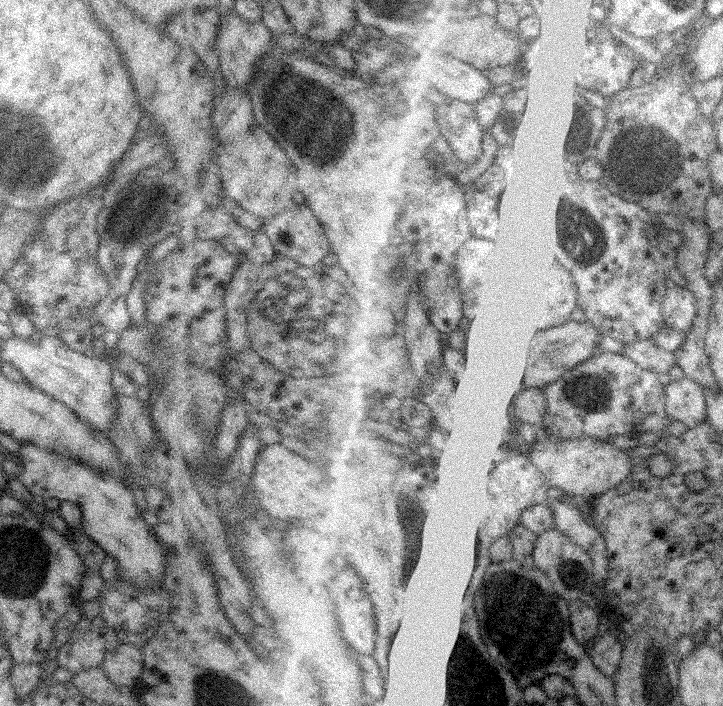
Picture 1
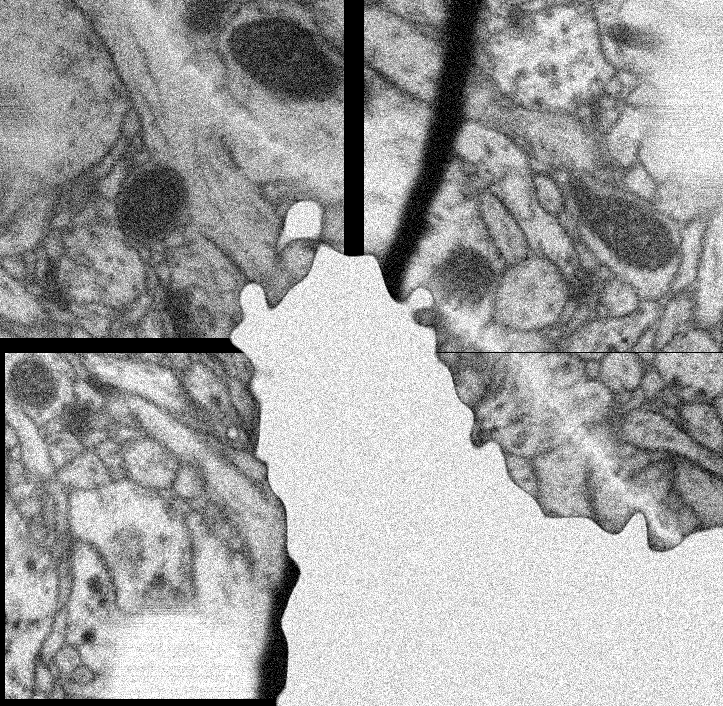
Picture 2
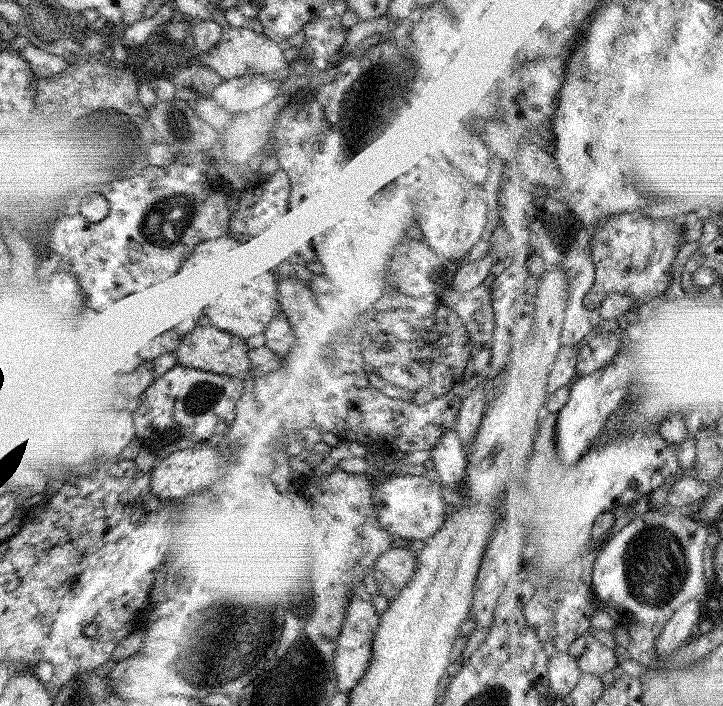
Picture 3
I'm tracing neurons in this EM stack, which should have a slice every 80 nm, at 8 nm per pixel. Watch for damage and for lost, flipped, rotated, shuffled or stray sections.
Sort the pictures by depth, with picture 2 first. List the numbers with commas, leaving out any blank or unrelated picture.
2, 1, 3

